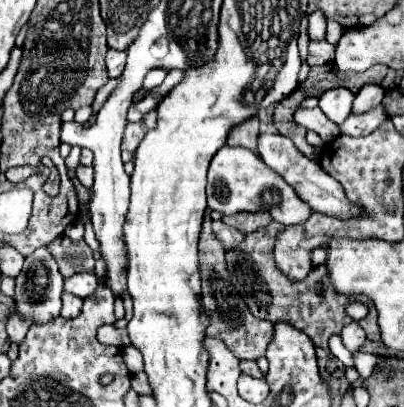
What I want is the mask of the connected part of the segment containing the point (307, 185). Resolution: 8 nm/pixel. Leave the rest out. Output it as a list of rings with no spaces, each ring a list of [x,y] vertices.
[[[260,133],[258,135],[258,153],[262,157],[262,161],[274,169],[276,173],[280,173],[284,177],[286,183],[290,183],[294,187],[294,191],[298,193],[298,197],[308,203],[312,207],[312,211],[324,213],[324,215],[332,215],[338,219],[354,219],[354,217],[362,217],[366,215],[366,211],[360,205],[354,205],[346,199],[344,187],[330,177],[316,161],[310,161],[308,157],[304,157],[290,139],[282,137],[282,135],[268,135],[268,133]]]

